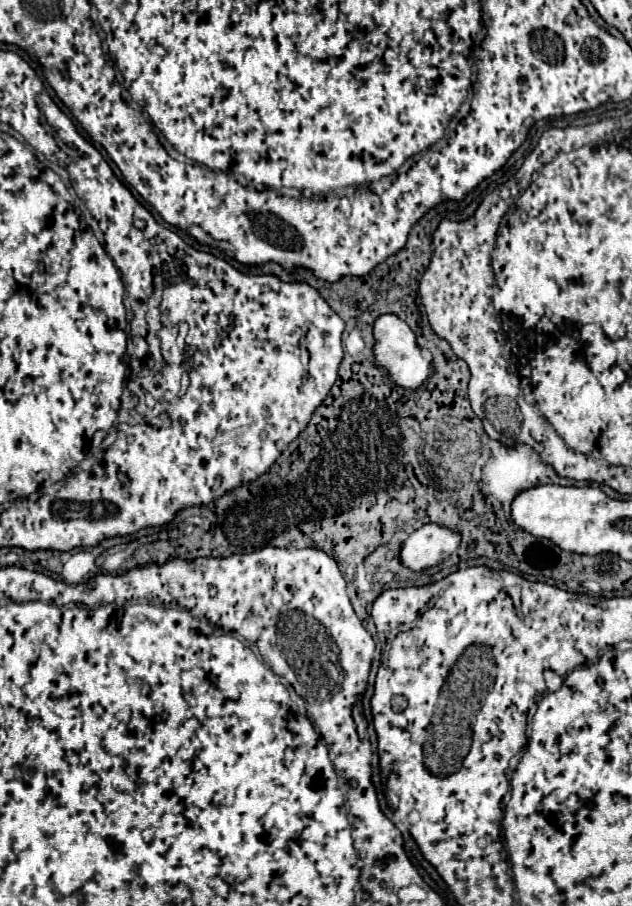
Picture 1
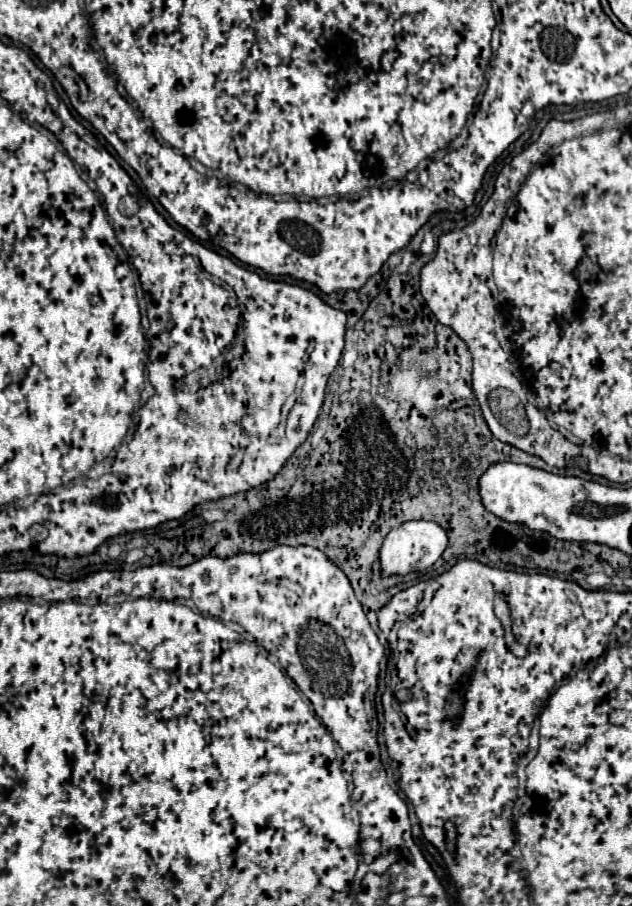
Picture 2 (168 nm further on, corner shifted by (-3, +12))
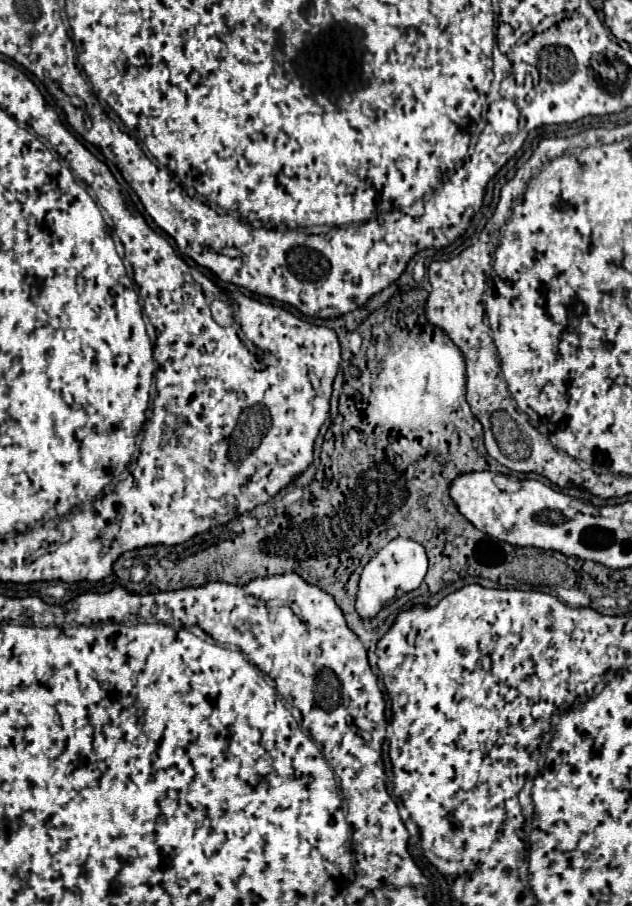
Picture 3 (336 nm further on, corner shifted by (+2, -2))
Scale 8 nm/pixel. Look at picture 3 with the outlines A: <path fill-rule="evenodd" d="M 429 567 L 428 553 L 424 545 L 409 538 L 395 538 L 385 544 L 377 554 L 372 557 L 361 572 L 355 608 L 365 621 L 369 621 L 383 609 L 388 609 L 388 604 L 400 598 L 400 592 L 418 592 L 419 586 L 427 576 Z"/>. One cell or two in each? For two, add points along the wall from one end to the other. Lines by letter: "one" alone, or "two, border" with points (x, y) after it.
A: one

